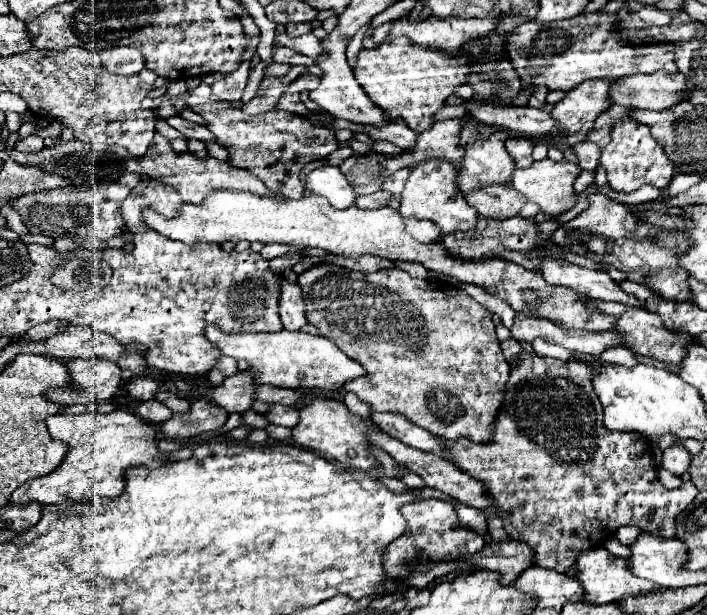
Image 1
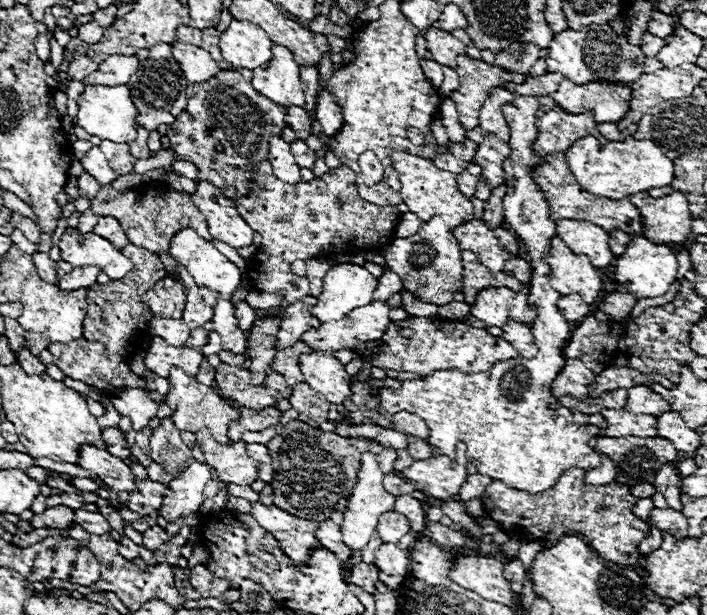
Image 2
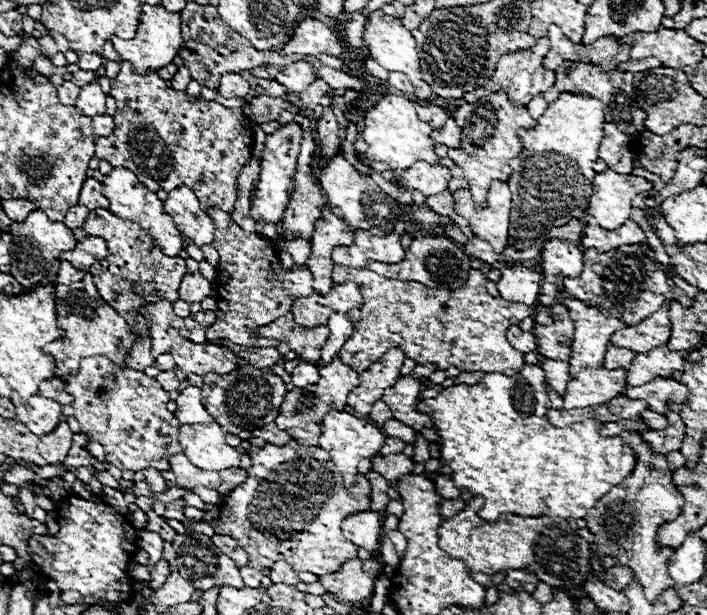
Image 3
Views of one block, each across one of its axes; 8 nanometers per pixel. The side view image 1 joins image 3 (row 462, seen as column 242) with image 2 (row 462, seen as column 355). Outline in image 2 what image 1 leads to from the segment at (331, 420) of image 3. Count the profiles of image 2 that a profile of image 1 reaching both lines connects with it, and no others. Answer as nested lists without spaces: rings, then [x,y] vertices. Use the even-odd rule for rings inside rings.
[[[364,452],[358,478],[356,478],[352,496],[348,500],[348,506],[344,510],[344,522],[342,522],[342,540],[350,550],[362,550],[368,544],[370,536],[374,534],[380,514],[394,508],[396,498],[382,488],[382,478],[384,478],[384,472],[380,470],[376,456],[372,452]]]

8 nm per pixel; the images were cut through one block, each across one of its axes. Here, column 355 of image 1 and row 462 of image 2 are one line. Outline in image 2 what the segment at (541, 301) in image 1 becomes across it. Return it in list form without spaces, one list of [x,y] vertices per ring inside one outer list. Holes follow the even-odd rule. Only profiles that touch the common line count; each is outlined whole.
[[[208,428],[196,432],[196,442],[204,452],[206,464],[218,472],[226,484],[252,484],[256,480],[256,460],[246,454],[246,442],[220,444],[212,438]]]

